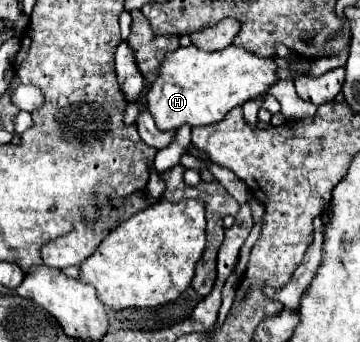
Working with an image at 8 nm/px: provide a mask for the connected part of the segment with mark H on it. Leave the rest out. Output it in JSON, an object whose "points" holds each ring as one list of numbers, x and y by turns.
{"points":[[233,44,219,52,203,52,195,46,187,46,165,54,157,78,147,86,145,100,159,130,177,130,183,124,215,124,235,106,265,94,275,82,277,64,273,58,249,56,249,52]]}

